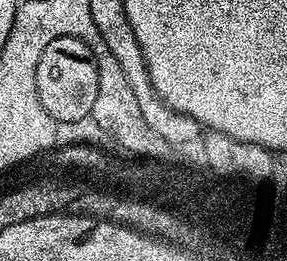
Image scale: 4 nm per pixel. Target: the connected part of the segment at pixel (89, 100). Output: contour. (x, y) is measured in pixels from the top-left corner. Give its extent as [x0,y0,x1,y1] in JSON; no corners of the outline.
[36,38,100,125]

